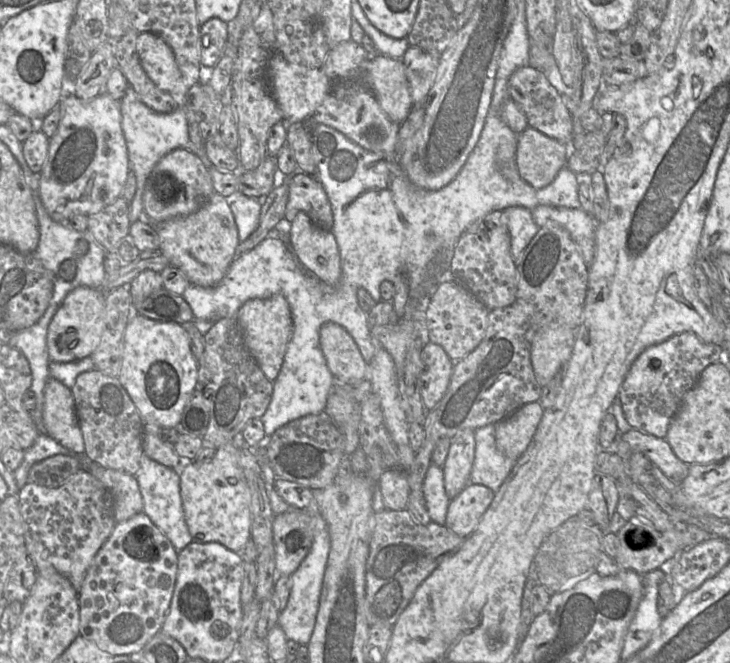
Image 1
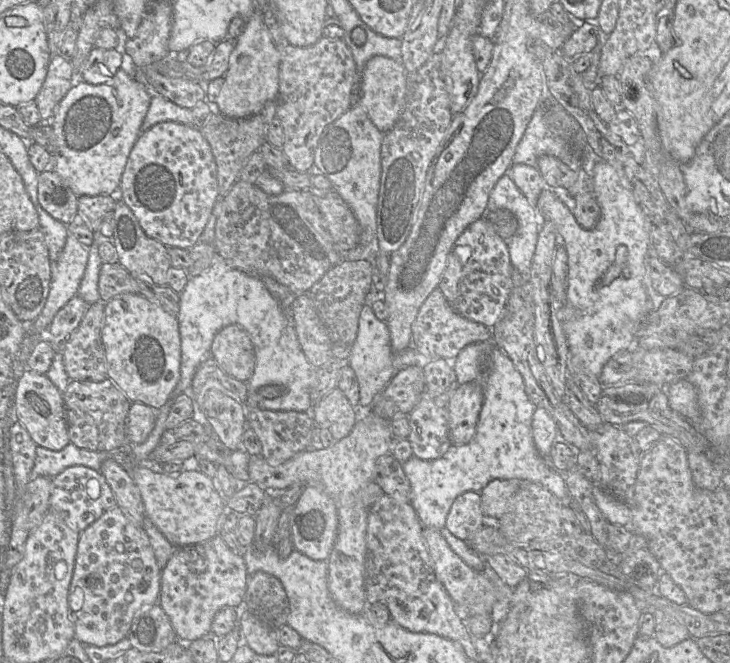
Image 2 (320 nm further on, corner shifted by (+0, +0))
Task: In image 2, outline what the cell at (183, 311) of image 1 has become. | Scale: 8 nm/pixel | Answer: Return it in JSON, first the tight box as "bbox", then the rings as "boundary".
{"bbox":[98,263,139,302],"boundary":[[[103,263],[99,273],[98,290],[100,301],[107,302],[125,293],[139,294],[139,281],[120,263]]]}

